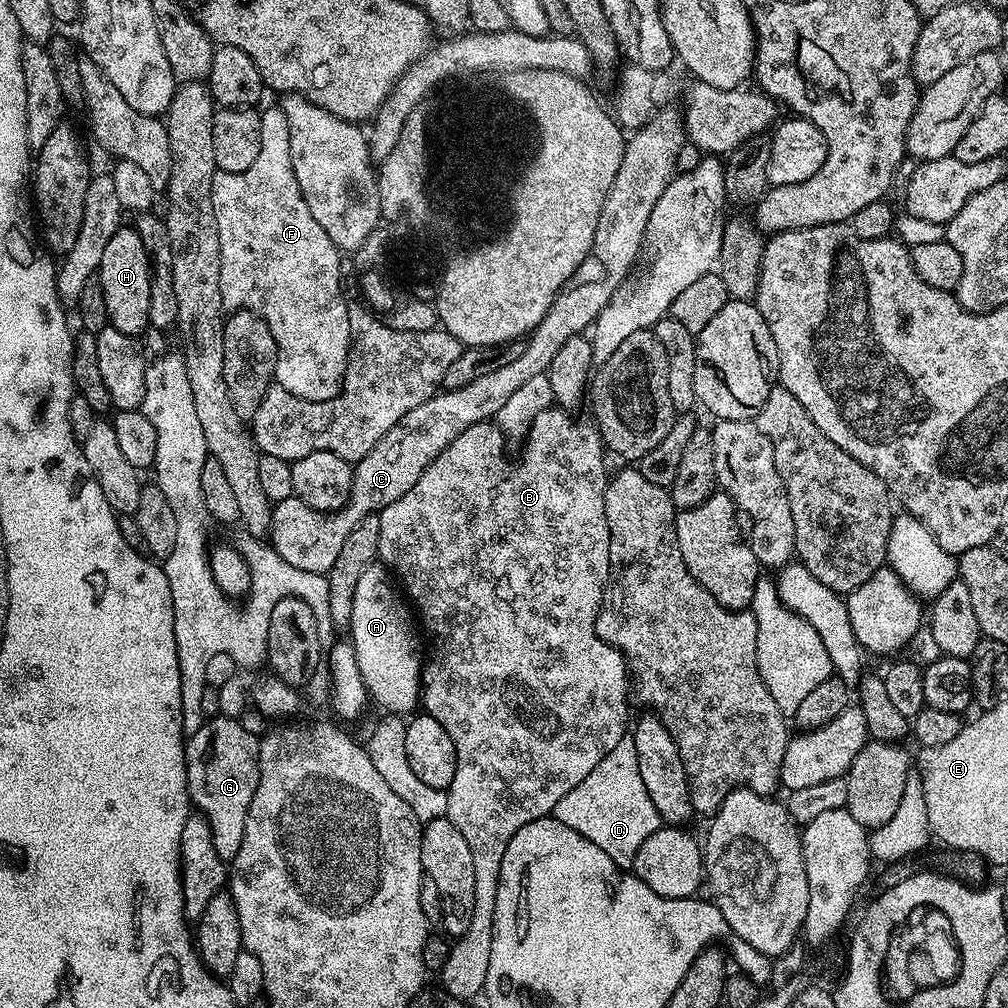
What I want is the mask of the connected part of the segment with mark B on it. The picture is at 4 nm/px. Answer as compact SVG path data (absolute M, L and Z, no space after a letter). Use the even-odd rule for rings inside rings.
M559 406L547 408L545 412L536 415L523 437L524 449L520 452L520 460L514 461L513 464L504 457L506 437L495 423L485 422L470 426L462 430L462 434L458 434L458 438L454 438L454 442L450 442L450 446L446 446L446 450L442 450L438 458L434 458L434 462L425 468L418 482L414 482L414 486L410 486L410 490L406 490L406 494L402 494L398 502L390 502L390 506L381 508L378 513L382 526L379 559L385 565L391 566L394 572L396 567L396 572L404 583L403 591L406 596L408 591L407 599L420 607L429 630L440 636L440 641L436 644L436 664L425 663L422 668L422 708L424 704L423 711L442 722L442 730L446 730L446 734L450 734L450 742L454 742L456 769L454 778L446 789L447 817L454 826L458 826L458 834L466 838L466 846L470 846L470 854L474 858L474 910L470 914L470 926L466 926L466 934L451 945L449 957L446 958L444 968L438 972L438 978L439 987L443 991L449 992L456 1000L465 1002L471 1001L471 996L479 997L483 993L486 970L490 970L490 946L494 938L494 906L498 898L498 878L502 854L506 854L510 838L514 838L514 834L518 834L518 830L522 830L526 822L553 815L558 802L562 802L562 798L566 798L566 794L570 794L570 790L574 790L574 786L578 786L578 782L582 782L582 778L586 778L586 774L590 774L590 770L594 770L594 766L598 766L598 762L602 762L602 758L606 758L606 754L610 754L610 750L618 746L629 727L628 665L625 664L622 653L602 642L602 638L596 633L596 616L600 612L600 604L604 600L604 590L608 587L610 575L610 530L604 505L606 449L600 439L600 429L595 423L583 424L572 416L575 415L571 411Z

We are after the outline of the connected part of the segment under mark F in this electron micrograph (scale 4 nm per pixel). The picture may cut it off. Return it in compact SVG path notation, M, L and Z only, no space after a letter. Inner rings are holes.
M283 107L260 112L262 150L254 166L241 172L217 171L212 179L214 222L218 226L220 247L220 302L225 309L256 312L270 326L276 343L275 383L300 400L322 402L334 398L344 382L352 331L348 321L349 301L340 289L341 249L330 242L330 234L314 222L306 206L290 158L290 126L286 126Z

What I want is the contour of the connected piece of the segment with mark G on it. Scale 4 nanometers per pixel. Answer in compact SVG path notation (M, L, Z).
M213 716L205 719L203 723L193 736L191 733L187 737L184 746L188 798L195 811L203 816L210 826L214 850L225 862L230 862L238 854L238 846L242 846L242 834L246 834L246 814L250 810L250 802L254 802L254 790L258 790L260 740L250 729L243 728L239 719L230 716Z

